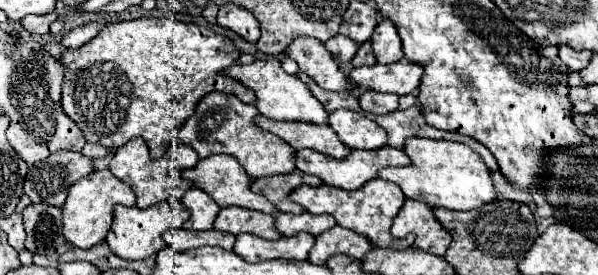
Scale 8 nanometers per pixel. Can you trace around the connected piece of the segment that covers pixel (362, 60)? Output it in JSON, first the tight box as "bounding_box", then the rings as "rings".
{"bounding_box":[352,42,376,66],"rings":[[[364,42],[360,48],[358,48],[358,54],[356,58],[352,60],[352,66],[372,66],[376,64],[376,56],[372,52],[372,46],[370,42]]]}

